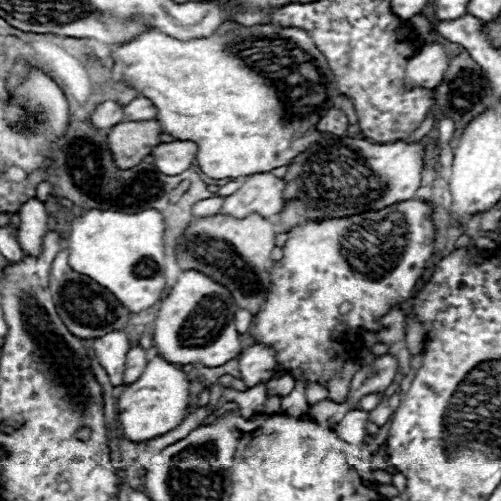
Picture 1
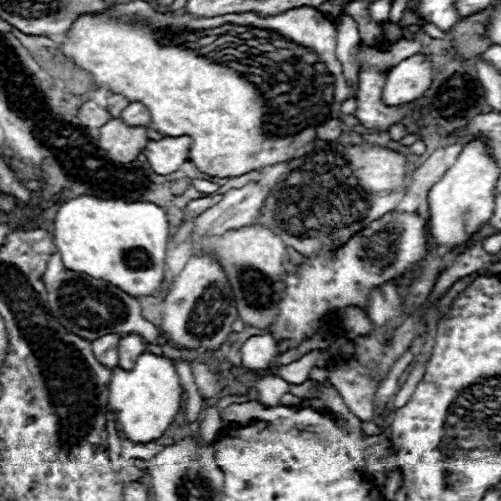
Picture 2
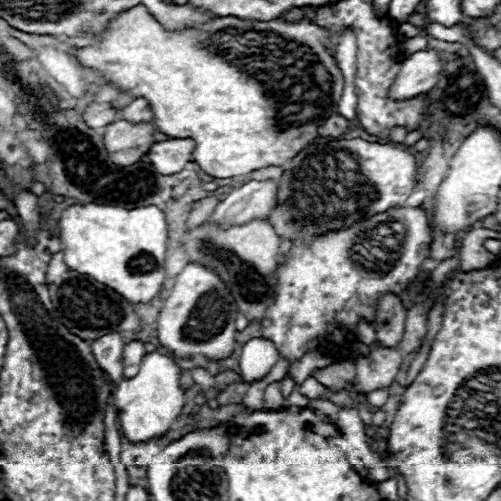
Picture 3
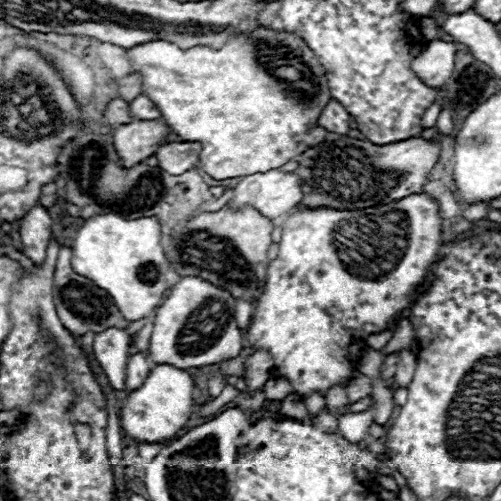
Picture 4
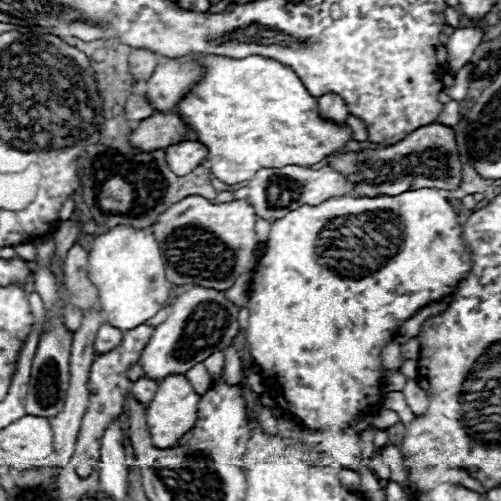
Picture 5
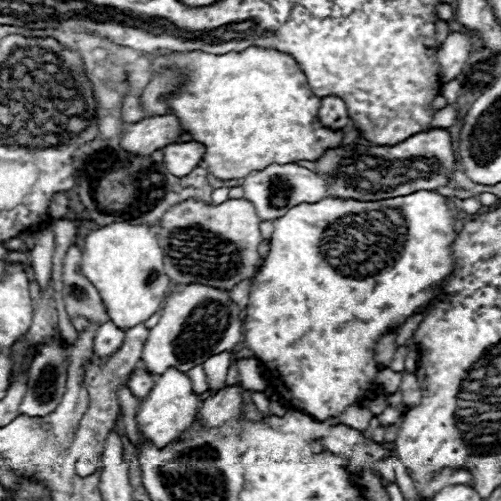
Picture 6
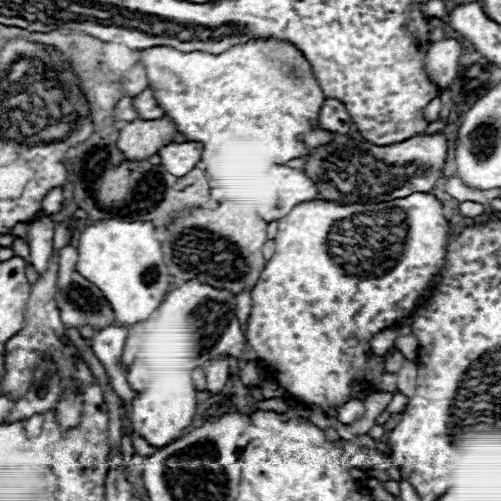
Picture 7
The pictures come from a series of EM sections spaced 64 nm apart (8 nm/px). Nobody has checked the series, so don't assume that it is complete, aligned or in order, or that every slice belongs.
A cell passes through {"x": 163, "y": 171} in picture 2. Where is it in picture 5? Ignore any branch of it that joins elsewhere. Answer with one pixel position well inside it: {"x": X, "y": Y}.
{"x": 182, "y": 158}

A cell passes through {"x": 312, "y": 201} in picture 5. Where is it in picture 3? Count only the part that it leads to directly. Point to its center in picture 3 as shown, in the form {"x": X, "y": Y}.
{"x": 255, "y": 199}

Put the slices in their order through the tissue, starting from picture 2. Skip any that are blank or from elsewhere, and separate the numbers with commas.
2, 3, 1, 4, 7, 6, 5

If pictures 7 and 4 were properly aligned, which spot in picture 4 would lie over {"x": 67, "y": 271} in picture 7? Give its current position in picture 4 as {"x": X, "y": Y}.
{"x": 67, "y": 271}

